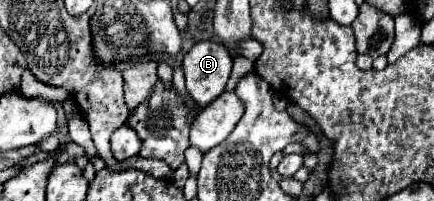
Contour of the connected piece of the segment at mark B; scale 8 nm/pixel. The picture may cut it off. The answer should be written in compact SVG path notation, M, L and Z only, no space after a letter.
M196 42L184 56L182 68L190 98L204 108L226 90L232 72L232 56L222 44Z

